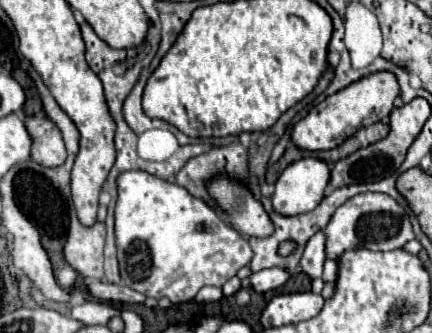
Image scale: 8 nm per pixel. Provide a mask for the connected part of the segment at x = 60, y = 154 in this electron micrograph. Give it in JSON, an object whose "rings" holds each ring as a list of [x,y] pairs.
{"rings":[[[46,113],[24,117],[26,129],[32,133],[32,161],[44,167],[58,167],[66,161],[66,145],[60,129],[48,121]]]}

